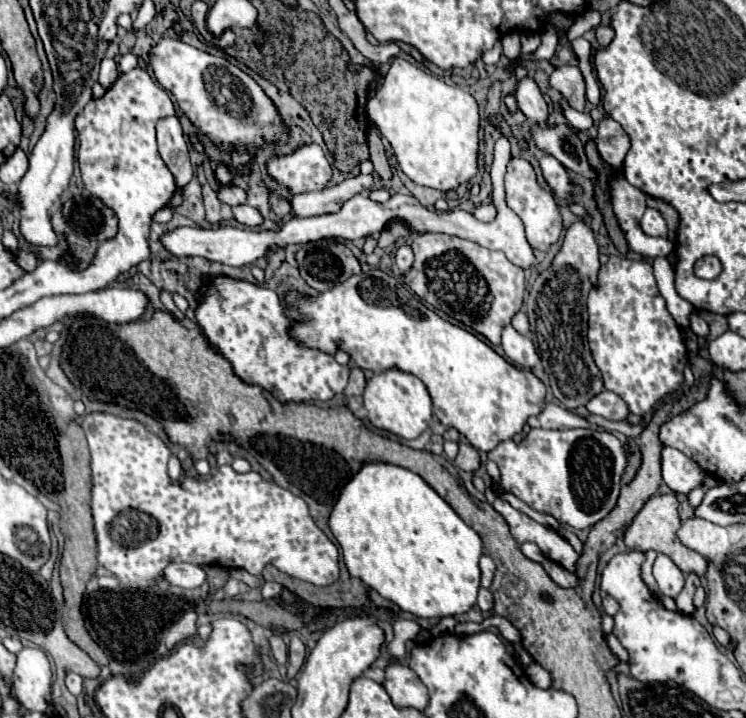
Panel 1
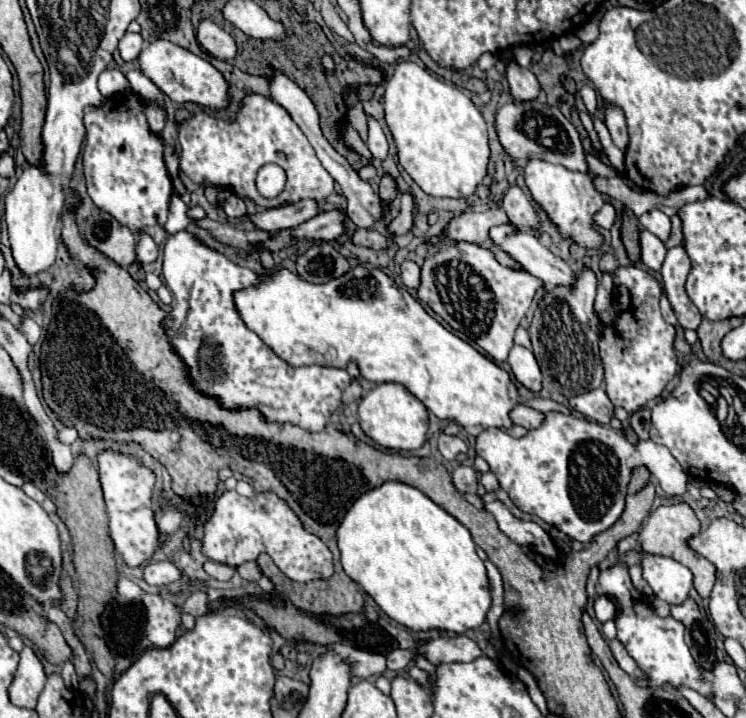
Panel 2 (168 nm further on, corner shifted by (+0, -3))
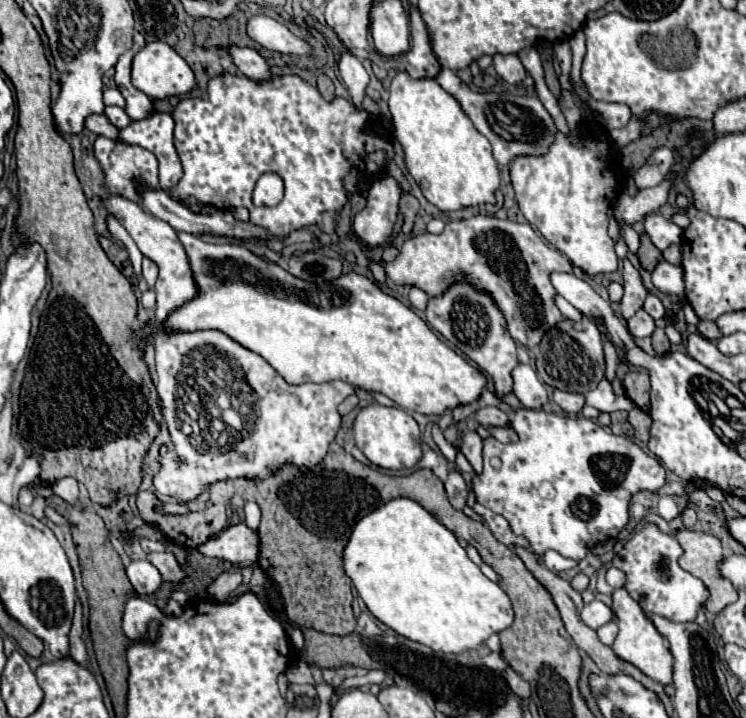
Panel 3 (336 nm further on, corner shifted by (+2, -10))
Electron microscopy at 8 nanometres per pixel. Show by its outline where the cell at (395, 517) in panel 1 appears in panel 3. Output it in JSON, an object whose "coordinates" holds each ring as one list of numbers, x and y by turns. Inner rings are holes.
{"coordinates":[[408,497,390,499,354,525,344,547,344,571,376,619,398,635,428,645,434,651,460,653,464,649,476,649,486,643,492,633,504,631,514,621,510,599,502,587,492,583,480,567,470,561,466,549,450,529]]}

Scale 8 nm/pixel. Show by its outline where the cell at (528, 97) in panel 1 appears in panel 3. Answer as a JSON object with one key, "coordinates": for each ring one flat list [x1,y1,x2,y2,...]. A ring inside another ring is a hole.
{"coordinates":[[494,55,494,69,510,85,518,85,526,79,526,69,518,55]]}

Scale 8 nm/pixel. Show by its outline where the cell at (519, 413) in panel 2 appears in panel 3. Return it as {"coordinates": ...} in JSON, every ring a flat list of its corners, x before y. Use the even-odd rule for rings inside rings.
{"coordinates":[[486,407,480,409,476,413,476,421,482,425,490,425,490,427,510,427,510,419,504,411,496,409,496,407]]}

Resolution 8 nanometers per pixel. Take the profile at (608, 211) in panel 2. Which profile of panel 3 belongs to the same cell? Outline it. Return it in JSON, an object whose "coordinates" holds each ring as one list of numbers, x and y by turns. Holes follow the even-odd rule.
{"coordinates":[[618,223,618,229,620,229,620,237,626,241,626,245,628,245,628,249,632,251,632,253,636,253,636,249,638,249,638,243,640,243,640,237,638,237,638,233,628,225,628,223]]}

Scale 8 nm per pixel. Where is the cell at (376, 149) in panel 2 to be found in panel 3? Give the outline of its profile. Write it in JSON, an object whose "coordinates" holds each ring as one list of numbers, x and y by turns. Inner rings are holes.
{"coordinates":[[344,53,340,63,338,63,338,69,340,69,340,75,344,79,344,85,350,93,350,99,352,99,352,105,362,111,362,103,364,103,364,91,368,87,368,73,366,69,362,67,362,63,352,55,352,53]]}

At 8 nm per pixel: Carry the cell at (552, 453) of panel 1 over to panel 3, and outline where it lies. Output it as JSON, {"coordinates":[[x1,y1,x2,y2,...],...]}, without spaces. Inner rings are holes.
{"coordinates":[[522,407,522,409,518,409,518,411,514,413,512,425,516,427,516,433,518,433,518,437,520,437,516,443,500,443,500,441,496,441,494,437,484,439,484,453,482,453,482,455,484,455,484,471,482,471,482,475,476,475,476,477,474,477,472,489,474,489,476,497,478,497,478,503,482,503,484,507,492,509,494,513,504,515,504,517,508,519,512,531,518,533,518,535,524,535,524,537,530,541,532,551,536,551,538,555,542,555,546,549,556,549,558,553,562,553,564,557,570,557,570,559,574,559,574,561,584,559,584,557,592,551,592,547,594,547,596,543,602,543,602,541,606,541,606,539,612,539,612,537,616,537,616,535,622,531,622,527,628,523,628,501,630,501,630,497,632,497,634,493,638,493,638,491,642,491,642,489,658,491,658,489,664,487,664,483,666,483,666,469,664,469,664,465,662,465,652,453,642,451,636,443,632,443,632,441,626,439,624,435,622,435,622,437,612,435,608,429,600,427,600,425,598,425,596,421,592,421,592,419,586,419,586,417,564,417,564,415,558,415,558,413,544,411,544,409,524,409,524,407],[492,457,498,457,498,459,502,461,498,469,492,467,492,463,490,463]]}

